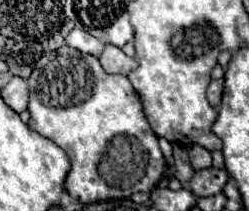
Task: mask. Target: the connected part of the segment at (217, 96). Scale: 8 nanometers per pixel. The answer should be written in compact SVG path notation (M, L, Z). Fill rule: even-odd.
M211 80L209 88L207 88L207 100L215 110L221 104L221 90L223 90L223 80Z

